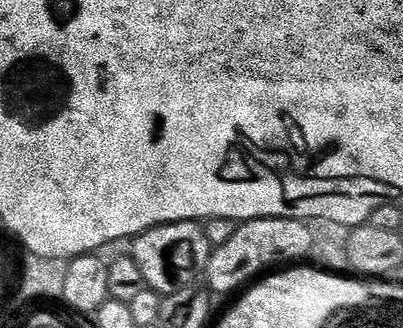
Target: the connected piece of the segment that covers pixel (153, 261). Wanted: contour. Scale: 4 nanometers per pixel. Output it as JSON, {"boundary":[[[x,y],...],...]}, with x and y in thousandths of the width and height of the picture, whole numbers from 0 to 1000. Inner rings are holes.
{"boundary":[[[424,677],[409,689],[387,689],[380,701],[365,701],[347,713],[325,741],[323,784],[337,796],[342,817],[352,817],[352,841],[365,881],[400,902],[417,896],[447,896],[454,884],[474,887],[486,857],[509,845],[516,820],[516,796],[526,790],[529,753],[511,732],[511,707],[496,677]]]}

